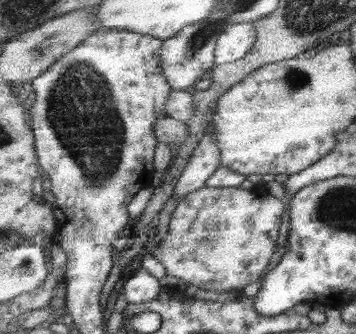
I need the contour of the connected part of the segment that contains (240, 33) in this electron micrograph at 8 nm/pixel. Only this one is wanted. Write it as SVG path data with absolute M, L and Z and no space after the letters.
M250 22L228 26L219 37L215 65L245 58L253 50L258 34L257 27Z

